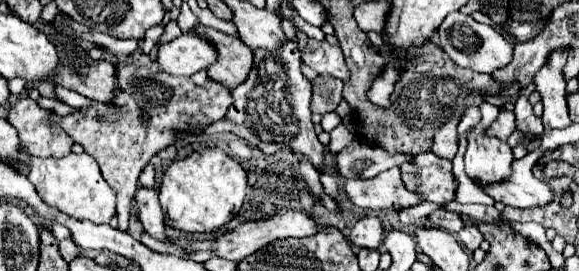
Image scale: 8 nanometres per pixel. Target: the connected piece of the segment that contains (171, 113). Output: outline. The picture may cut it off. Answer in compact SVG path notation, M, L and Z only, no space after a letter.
M119 61L115 67L119 91L113 103L119 105L119 119L115 123L105 123L103 117L97 117L97 111L93 107L83 107L73 115L63 117L63 129L75 143L83 145L85 153L89 153L99 163L103 179L117 193L119 229L127 231L131 201L135 197L135 191L139 189L137 179L145 165L157 151L175 141L175 131L205 127L223 119L227 107L231 105L231 91L215 81L199 87L189 77L175 77L159 69L137 67L133 63Z

